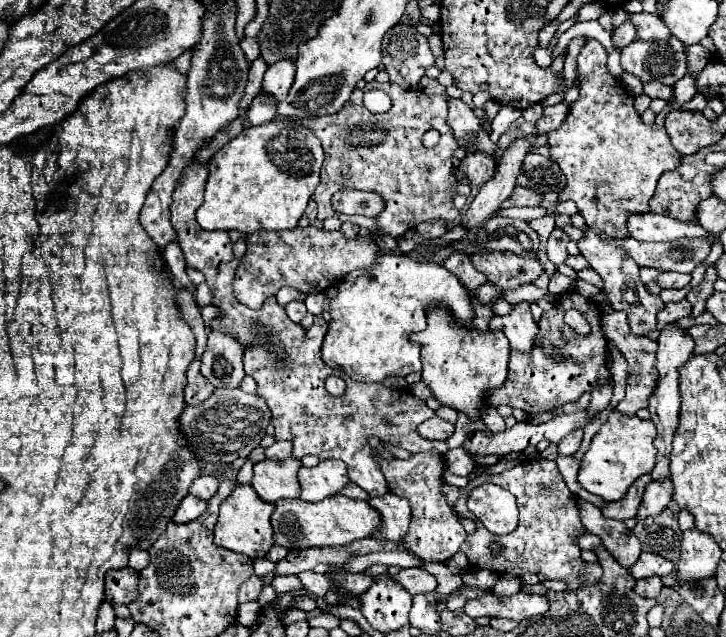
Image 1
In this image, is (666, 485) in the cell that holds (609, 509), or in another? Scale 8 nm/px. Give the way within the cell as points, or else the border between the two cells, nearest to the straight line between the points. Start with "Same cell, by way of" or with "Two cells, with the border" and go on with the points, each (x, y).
Two cells, with the border (636, 517), (638, 508), (642, 503), (645, 487), (651, 481)

